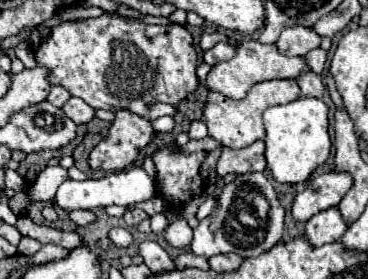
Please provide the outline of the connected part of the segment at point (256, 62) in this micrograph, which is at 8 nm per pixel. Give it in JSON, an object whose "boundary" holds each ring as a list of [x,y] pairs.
{"boundary":[[[250,39],[236,49],[236,55],[230,61],[222,61],[212,67],[212,71],[208,73],[208,89],[218,91],[230,99],[244,99],[248,89],[260,81],[298,79],[304,71],[310,71],[304,57],[286,57],[278,51],[276,45],[266,45],[256,39]]]}

